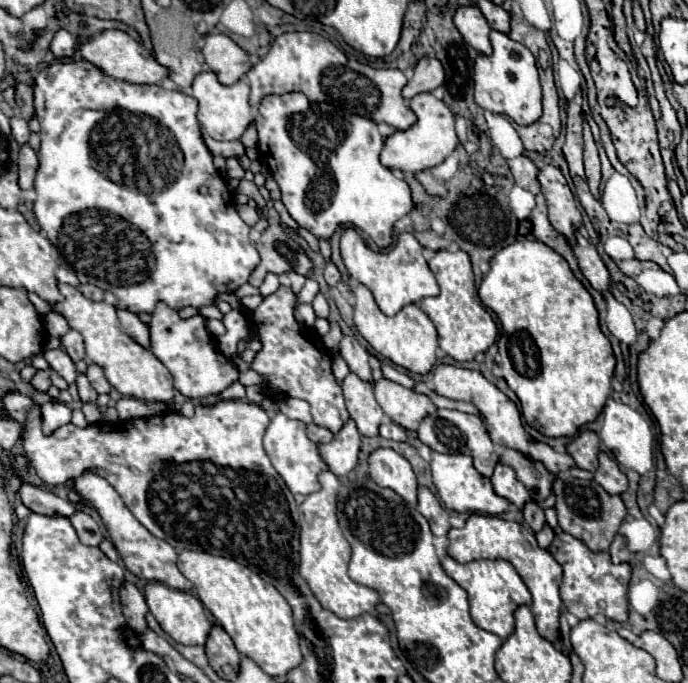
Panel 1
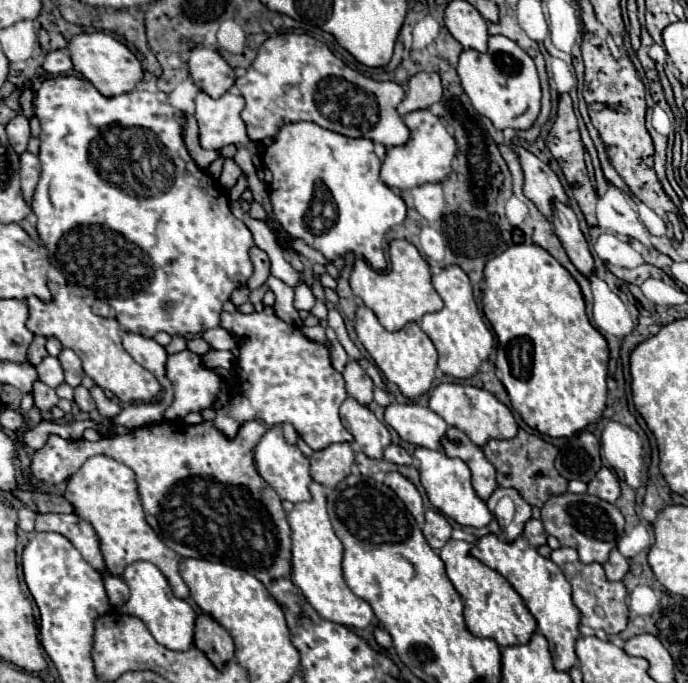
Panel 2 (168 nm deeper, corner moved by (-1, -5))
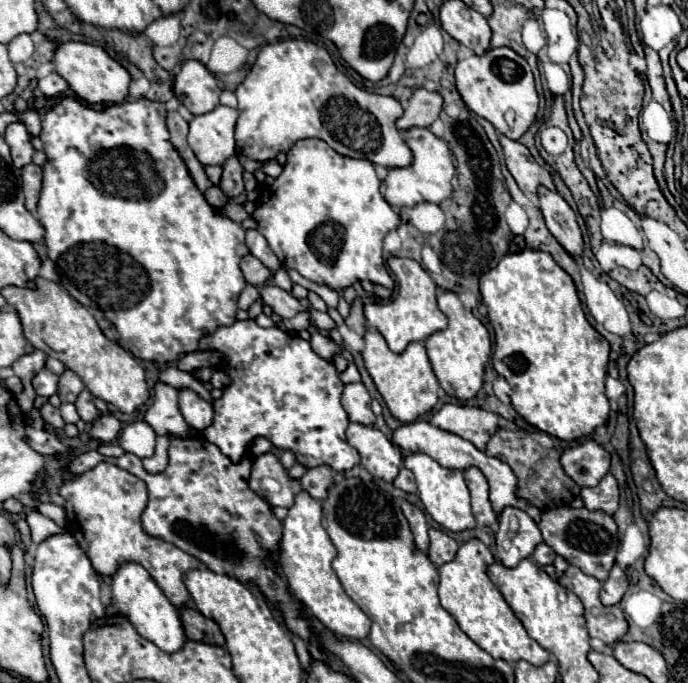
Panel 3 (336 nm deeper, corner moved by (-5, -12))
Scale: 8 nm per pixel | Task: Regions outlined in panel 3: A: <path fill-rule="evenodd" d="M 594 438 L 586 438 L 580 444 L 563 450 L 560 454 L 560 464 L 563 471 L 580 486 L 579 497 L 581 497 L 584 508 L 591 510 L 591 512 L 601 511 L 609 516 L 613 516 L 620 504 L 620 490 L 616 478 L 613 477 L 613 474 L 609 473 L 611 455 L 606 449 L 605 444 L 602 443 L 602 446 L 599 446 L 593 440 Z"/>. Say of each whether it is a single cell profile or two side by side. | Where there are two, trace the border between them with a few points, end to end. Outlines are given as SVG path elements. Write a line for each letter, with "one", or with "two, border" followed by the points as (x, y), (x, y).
A: two, border (608, 473), (594, 486), (581, 488)

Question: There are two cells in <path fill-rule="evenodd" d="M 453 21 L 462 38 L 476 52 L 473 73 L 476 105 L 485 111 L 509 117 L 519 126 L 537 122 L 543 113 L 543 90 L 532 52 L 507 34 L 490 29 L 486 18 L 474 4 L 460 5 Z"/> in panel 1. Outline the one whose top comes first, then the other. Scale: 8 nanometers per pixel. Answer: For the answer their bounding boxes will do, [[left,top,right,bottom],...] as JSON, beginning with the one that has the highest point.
[[453,3,491,54],[473,29,543,126]]

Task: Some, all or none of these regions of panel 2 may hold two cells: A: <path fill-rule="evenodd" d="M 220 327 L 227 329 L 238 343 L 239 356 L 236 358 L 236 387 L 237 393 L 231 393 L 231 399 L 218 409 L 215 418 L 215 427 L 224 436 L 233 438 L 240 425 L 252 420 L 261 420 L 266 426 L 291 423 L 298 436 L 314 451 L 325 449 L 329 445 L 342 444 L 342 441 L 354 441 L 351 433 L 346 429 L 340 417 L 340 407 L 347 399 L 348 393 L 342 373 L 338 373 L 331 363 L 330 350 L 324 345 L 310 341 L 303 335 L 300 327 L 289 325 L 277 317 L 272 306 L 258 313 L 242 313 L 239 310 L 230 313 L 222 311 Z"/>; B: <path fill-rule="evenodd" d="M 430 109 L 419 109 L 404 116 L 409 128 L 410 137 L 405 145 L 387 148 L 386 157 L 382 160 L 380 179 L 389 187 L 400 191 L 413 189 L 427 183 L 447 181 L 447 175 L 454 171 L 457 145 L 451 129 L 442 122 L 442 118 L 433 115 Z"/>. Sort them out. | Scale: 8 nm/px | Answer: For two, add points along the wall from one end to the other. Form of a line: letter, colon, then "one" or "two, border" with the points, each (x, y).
A: one
B: one

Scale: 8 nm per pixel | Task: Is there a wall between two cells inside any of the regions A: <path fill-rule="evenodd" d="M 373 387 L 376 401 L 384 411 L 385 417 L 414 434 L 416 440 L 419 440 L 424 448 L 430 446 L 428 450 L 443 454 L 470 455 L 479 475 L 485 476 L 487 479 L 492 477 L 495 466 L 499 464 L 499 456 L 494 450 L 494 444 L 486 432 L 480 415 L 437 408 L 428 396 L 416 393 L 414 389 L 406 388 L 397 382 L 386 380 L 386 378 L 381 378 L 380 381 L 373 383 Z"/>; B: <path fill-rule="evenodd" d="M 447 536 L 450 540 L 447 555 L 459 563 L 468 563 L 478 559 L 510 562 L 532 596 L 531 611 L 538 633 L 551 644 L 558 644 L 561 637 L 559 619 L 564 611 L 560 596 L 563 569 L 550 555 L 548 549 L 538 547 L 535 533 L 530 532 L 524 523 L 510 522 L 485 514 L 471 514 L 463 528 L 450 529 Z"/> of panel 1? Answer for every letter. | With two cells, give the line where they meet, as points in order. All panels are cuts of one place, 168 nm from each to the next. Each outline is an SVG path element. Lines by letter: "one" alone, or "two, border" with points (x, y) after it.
A: two, border (437, 408), (419, 423), (415, 434)
B: one

